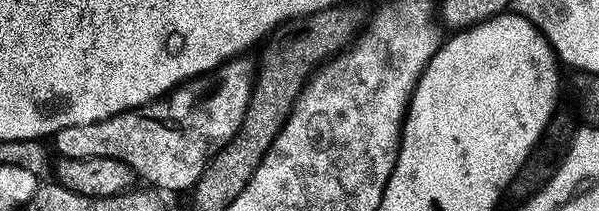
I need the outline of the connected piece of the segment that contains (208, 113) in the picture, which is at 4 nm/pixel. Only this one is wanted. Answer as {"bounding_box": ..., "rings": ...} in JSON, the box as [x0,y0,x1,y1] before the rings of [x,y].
{"bounding_box":[51,55,257,191],"rings":[[[248,55],[233,57],[211,73],[176,86],[157,101],[128,109],[105,121],[62,127],[51,138],[51,148],[56,148],[60,157],[70,159],[118,159],[132,168],[141,182],[160,191],[191,190],[204,166],[239,130],[256,80],[257,66],[250,58]]]}

